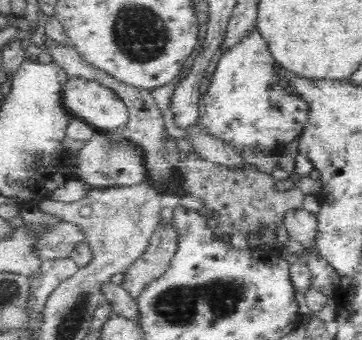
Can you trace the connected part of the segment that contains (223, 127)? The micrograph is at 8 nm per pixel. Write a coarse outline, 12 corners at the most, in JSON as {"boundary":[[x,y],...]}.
{"boundary":[[259,28],[221,54],[197,124],[237,152],[282,153],[310,104]]}

